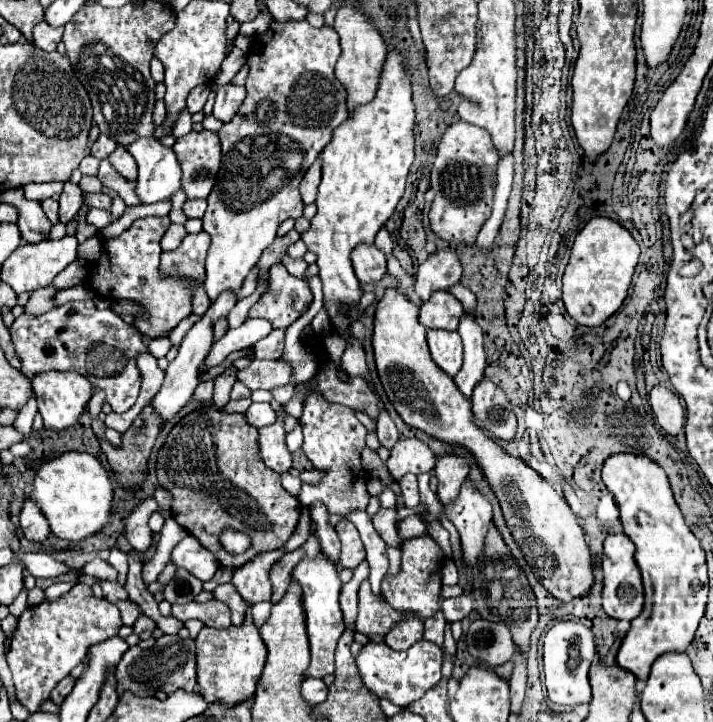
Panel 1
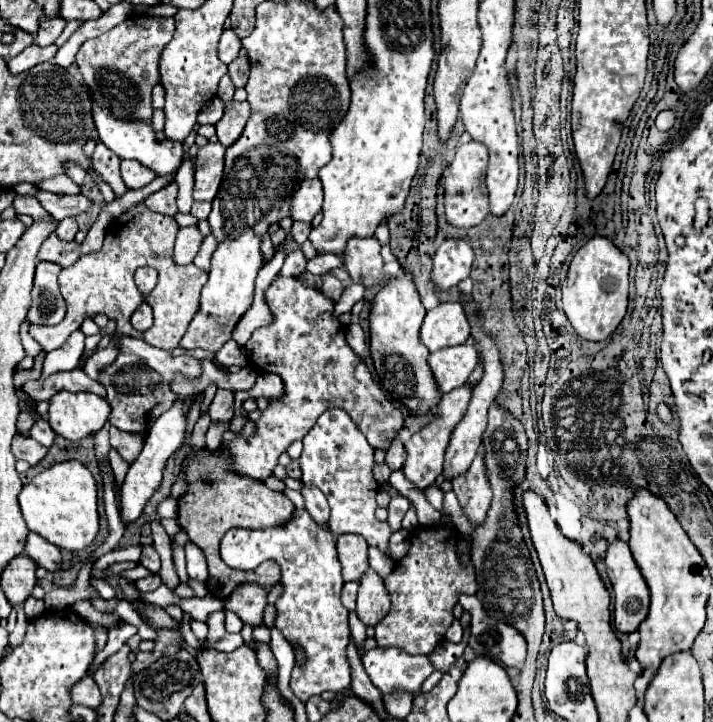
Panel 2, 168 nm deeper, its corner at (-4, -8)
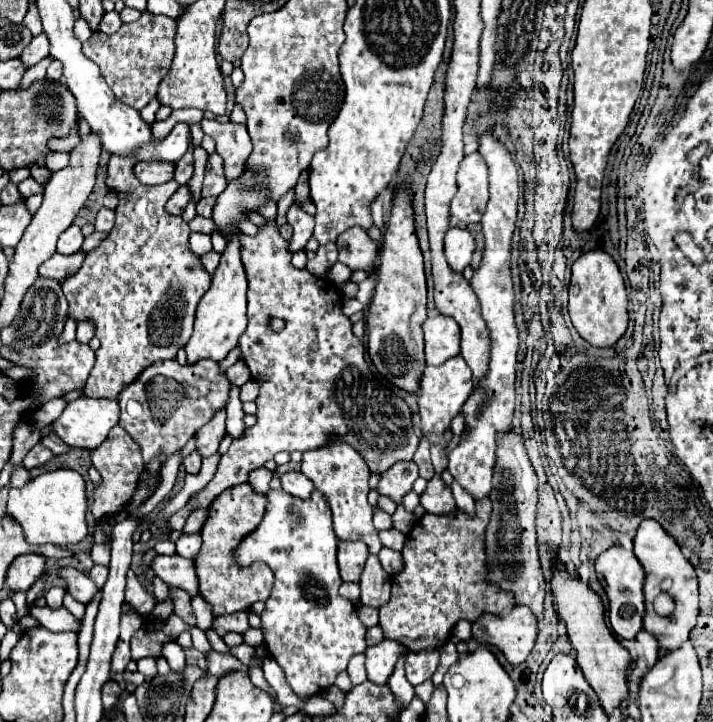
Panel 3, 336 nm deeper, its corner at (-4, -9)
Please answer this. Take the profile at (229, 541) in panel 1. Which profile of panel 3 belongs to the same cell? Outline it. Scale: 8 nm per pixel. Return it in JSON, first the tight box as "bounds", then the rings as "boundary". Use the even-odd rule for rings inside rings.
{"bounds":[233,491,367,697],"boundary":[[[269,491],[267,499],[269,505],[263,521],[255,531],[251,531],[239,541],[233,553],[233,561],[241,567],[249,567],[255,561],[263,561],[273,569],[273,593],[265,601],[265,611],[261,615],[265,647],[283,669],[289,687],[299,697],[311,697],[331,687],[335,683],[335,677],[347,669],[347,663],[355,653],[365,653],[367,629],[357,617],[357,607],[337,593],[341,585],[341,575],[337,567],[337,539],[331,525],[331,509],[327,507],[327,501],[323,501],[323,495],[315,491],[311,499],[303,501],[291,497],[285,491]]]}

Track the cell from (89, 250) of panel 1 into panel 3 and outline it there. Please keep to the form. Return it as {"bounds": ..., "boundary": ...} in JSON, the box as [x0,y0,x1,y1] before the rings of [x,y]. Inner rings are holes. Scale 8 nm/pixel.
{"bounds":[39,251,85,281],"boundary":[[[77,251],[73,255],[61,255],[55,253],[51,259],[47,259],[41,267],[39,267],[39,275],[43,277],[51,277],[55,281],[63,281],[67,279],[71,273],[77,273],[79,267],[83,265],[85,259],[85,251]]]}

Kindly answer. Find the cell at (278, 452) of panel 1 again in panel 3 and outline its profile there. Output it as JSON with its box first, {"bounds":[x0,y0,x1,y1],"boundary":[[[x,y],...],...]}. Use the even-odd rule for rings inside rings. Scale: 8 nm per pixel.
{"bounds":[187,221,419,509],"boundary":[[[267,221],[265,227],[259,227],[255,237],[241,237],[241,257],[249,279],[247,303],[249,303],[249,325],[239,339],[239,347],[243,351],[245,363],[251,369],[251,377],[261,385],[261,393],[257,397],[257,423],[247,427],[245,433],[233,439],[229,451],[221,457],[215,477],[195,493],[187,505],[195,509],[203,509],[225,489],[245,483],[253,469],[263,467],[269,459],[273,459],[279,451],[309,451],[325,445],[329,435],[343,435],[345,441],[355,445],[359,453],[363,453],[371,471],[383,473],[393,463],[403,459],[413,459],[419,437],[411,423],[411,411],[407,403],[397,397],[391,389],[389,393],[379,387],[379,381],[371,373],[365,361],[365,347],[361,339],[351,333],[351,321],[341,311],[341,293],[337,285],[329,279],[319,279],[305,269],[295,269],[291,265],[289,243],[279,235],[275,221]],[[281,317],[285,319],[285,329],[275,333],[269,329],[269,319]]]}

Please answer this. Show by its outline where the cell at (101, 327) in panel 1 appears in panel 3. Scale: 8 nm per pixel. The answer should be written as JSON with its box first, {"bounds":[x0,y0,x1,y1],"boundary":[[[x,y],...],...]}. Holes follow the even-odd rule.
{"bounds":[119,359,229,463],"boundary":[[[175,359],[155,361],[119,393],[119,425],[139,445],[145,463],[157,449],[163,449],[169,457],[173,451],[185,447],[189,437],[215,415],[215,409],[227,405],[229,385],[225,373],[211,359],[201,359],[195,365],[181,365]]]}

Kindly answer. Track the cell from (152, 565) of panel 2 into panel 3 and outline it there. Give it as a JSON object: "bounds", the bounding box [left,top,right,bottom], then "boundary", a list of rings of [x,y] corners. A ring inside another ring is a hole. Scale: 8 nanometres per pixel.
{"bounds":[151,555,199,597],"boundary":[[[157,555],[151,561],[151,569],[167,585],[187,589],[187,593],[191,597],[197,595],[199,583],[197,583],[197,575],[195,575],[195,565],[189,559],[183,559],[179,555],[173,555],[173,557],[169,557],[169,555]]]}

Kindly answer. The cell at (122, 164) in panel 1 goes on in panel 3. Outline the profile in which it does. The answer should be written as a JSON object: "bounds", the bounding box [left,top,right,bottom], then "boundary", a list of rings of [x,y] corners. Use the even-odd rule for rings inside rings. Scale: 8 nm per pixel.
{"bounds":[133,161,175,185],"boundary":[[[139,161],[139,165],[133,167],[135,177],[143,185],[167,183],[173,179],[173,171],[175,171],[175,165],[171,165],[167,161]]]}

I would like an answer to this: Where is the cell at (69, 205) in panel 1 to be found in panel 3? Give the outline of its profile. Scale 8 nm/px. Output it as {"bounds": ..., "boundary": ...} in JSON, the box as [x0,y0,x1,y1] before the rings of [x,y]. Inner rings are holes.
{"bounds":[57,225,83,255],"boundary":[[[71,225],[67,227],[61,235],[59,235],[59,243],[57,243],[57,251],[63,253],[63,255],[71,255],[71,253],[77,253],[81,249],[81,243],[83,243],[83,233],[77,225]]]}

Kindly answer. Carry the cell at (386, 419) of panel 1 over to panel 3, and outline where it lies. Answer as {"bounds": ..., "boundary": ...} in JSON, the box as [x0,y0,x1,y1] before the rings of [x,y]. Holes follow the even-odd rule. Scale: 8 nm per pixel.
{"bounds":[377,461,419,505],"boundary":[[[399,461],[399,463],[391,465],[381,475],[381,481],[377,485],[377,491],[383,493],[383,495],[389,495],[399,505],[401,503],[401,497],[411,491],[411,485],[415,483],[417,477],[419,477],[419,473],[417,473],[415,461]]]}

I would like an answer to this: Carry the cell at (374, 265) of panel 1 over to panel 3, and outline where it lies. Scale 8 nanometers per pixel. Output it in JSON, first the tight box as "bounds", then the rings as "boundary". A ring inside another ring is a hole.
{"bounds":[337,227,377,273],"boundary":[[[351,227],[345,233],[339,235],[337,249],[339,249],[339,261],[345,263],[351,271],[365,271],[365,273],[375,273],[375,259],[377,259],[377,245],[369,239],[369,235],[359,229]]]}

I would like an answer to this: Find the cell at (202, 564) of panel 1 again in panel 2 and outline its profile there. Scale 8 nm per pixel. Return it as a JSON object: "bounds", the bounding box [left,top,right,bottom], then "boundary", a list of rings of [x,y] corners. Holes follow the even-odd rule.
{"bounds":[185,542,209,584],"boundary":[[[187,542],[185,544],[185,556],[187,556],[187,574],[189,574],[189,578],[205,584],[209,574],[207,574],[207,562],[205,562],[205,556],[203,556],[201,548],[197,544]]]}

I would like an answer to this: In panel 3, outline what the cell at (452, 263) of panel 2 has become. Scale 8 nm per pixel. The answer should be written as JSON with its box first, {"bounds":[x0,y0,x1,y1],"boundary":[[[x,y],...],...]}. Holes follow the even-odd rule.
{"bounds":[445,227,475,273],"boundary":[[[451,227],[445,235],[445,257],[449,267],[455,273],[463,273],[463,269],[471,263],[471,255],[475,251],[473,235],[465,229]]]}

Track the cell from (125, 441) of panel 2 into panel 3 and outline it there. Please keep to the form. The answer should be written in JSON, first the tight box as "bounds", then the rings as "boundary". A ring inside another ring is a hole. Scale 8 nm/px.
{"bounds":[91,425,145,519],"boundary":[[[115,425],[115,429],[111,429],[109,437],[93,451],[93,465],[101,473],[103,485],[95,489],[91,513],[95,519],[111,517],[117,513],[117,509],[121,509],[131,499],[131,491],[135,491],[137,479],[145,465],[143,457],[139,453],[139,447],[135,445],[135,441],[131,441],[131,437],[123,437],[123,429],[119,425]]]}

